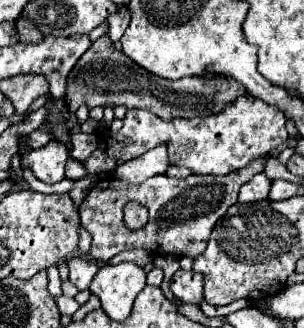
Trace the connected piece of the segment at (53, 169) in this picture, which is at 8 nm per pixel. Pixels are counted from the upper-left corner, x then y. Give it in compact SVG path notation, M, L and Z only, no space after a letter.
M52 139L40 149L30 151L28 155L22 155L22 169L32 169L34 177L44 183L58 183L64 179L64 165L68 159L68 147L66 143L60 143L58 139Z

